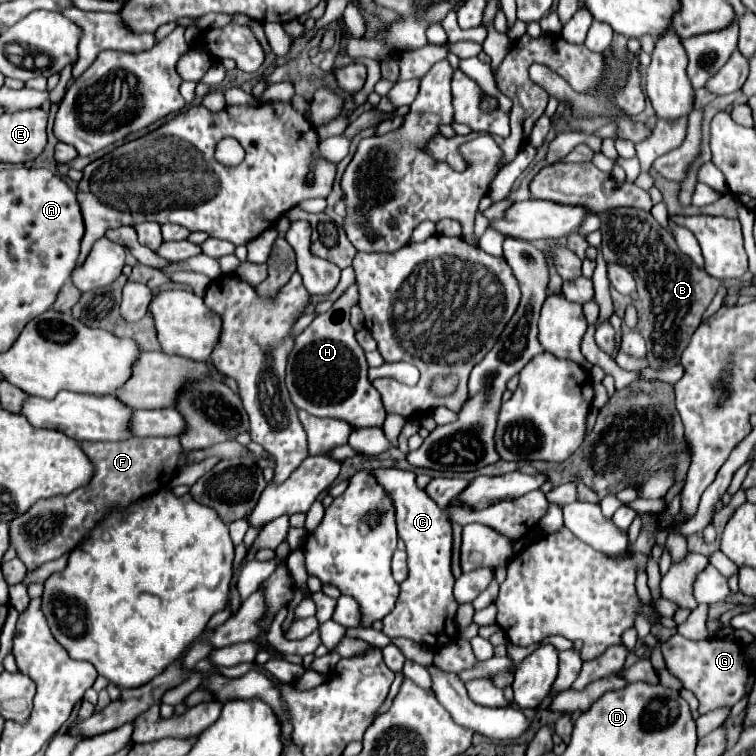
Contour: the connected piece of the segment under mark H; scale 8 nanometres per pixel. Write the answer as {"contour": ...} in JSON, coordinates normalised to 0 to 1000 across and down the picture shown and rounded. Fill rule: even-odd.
{"contour":[[[468,373],[434,413],[418,418],[415,426],[397,444],[392,444],[392,458],[381,471],[378,511],[389,534],[415,550],[450,553],[468,561],[471,566],[505,563],[511,542],[505,537],[500,516],[495,516],[487,503],[481,463],[474,458],[468,447],[468,434],[463,431],[463,407],[471,402],[474,378]],[[413,505],[418,505],[421,511],[415,511]]]}

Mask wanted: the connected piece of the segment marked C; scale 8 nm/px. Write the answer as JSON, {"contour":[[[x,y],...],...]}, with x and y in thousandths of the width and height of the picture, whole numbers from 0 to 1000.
{"contour":[[[500,619],[492,630],[508,643],[519,669],[524,675],[526,709],[537,720],[540,730],[540,765],[529,772],[529,788],[521,807],[505,820],[505,836],[516,844],[532,841],[563,852],[569,857],[585,857],[603,841],[603,807],[606,799],[598,788],[601,762],[595,754],[598,735],[598,698],[590,675],[579,672],[577,664],[550,643],[550,627],[526,619]]]}

